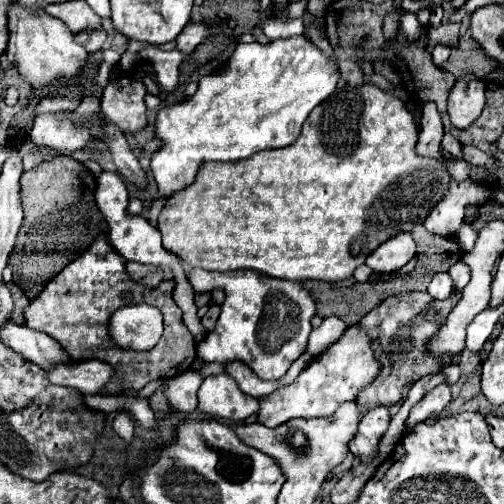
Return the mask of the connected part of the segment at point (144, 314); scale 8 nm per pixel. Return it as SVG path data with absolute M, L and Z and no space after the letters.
M148 304L124 306L112 312L108 332L114 344L122 350L146 352L154 348L163 334L163 315Z

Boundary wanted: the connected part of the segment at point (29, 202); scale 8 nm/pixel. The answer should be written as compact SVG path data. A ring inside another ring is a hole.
M70 156L44 160L36 168L24 172L24 222L18 232L16 246L10 254L10 266L14 270L14 282L30 300L34 300L64 266L76 260L80 252L90 248L96 236L100 236L102 232L108 234L108 224L98 212L94 190L96 176L90 174L82 164L72 166Z

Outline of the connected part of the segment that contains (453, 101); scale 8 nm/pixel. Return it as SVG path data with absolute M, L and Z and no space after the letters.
M466 76L464 80L458 80L450 90L450 98L448 98L450 122L456 128L468 128L482 114L484 104L486 104L486 96L484 96L482 80L474 76Z

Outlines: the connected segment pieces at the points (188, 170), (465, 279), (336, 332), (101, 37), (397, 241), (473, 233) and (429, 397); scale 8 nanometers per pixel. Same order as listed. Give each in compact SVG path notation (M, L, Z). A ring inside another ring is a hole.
M304 36L274 40L266 46L238 44L232 52L232 60L226 70L204 76L192 98L162 108L158 112L154 132L156 138L164 140L164 146L150 160L158 186L158 196L170 196L172 192L178 192L192 184L198 168L204 162L238 162L250 158L260 150L292 144L300 136L300 128L312 108L334 92L338 76L340 72L336 66L336 58L326 58Z
M458 260L458 262L452 264L452 268L450 268L450 276L452 276L452 280L454 280L456 290L460 292L460 290L464 290L466 284L470 282L470 268L468 268L462 260Z
M324 318L322 326L316 328L312 334L310 334L310 340L308 340L308 346L306 346L306 352L310 350L312 354L322 354L328 346L332 346L346 330L346 324L340 320L340 318Z
M88 28L88 32L78 32L76 40L88 50L88 52L96 52L102 48L102 44L106 42L106 32L102 28Z
M400 232L400 236L392 236L388 244L380 244L372 256L368 256L366 264L378 274L390 274L400 270L416 256L416 242L410 232Z
M464 224L458 232L458 244L462 250L468 250L472 248L472 244L476 244L476 236L478 236L478 230L474 230L472 224Z
M440 384L436 386L432 392L428 392L420 402L416 402L412 406L412 412L408 414L408 422L406 422L406 432L410 432L416 424L426 422L434 416L438 416L446 404L452 400L452 392L448 384Z

